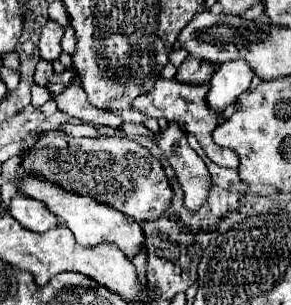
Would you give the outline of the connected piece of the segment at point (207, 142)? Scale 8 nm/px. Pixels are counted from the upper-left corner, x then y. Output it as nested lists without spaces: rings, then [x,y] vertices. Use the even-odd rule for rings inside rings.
[[[159,77],[157,83],[153,85],[153,91],[149,91],[149,93],[145,93],[145,95],[139,95],[139,97],[133,101],[133,109],[135,109],[135,111],[141,111],[141,113],[145,113],[145,115],[149,115],[149,117],[155,117],[155,119],[165,117],[167,121],[177,123],[185,133],[193,133],[193,135],[197,137],[197,141],[199,141],[199,145],[203,147],[205,155],[207,155],[213,163],[217,163],[217,165],[221,165],[221,167],[237,169],[237,165],[239,165],[237,153],[233,153],[231,149],[217,147],[215,141],[211,139],[211,133],[213,133],[213,129],[215,129],[217,123],[219,123],[219,115],[213,113],[213,111],[207,107],[207,103],[205,103],[205,93],[207,93],[207,85],[195,87],[195,85],[179,83],[179,81],[175,81],[175,79],[161,79],[161,77]]]

